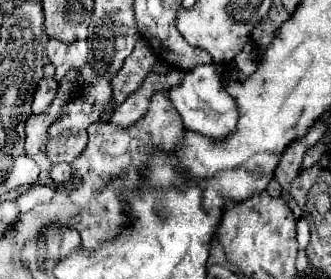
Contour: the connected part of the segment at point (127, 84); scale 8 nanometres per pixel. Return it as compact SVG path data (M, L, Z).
M140 36L134 52L124 60L120 74L111 81L113 96L110 104L106 106L106 112L102 114L102 122L110 122L114 108L141 86L144 76L150 74L154 62L156 62L156 56L150 44L146 44L146 40L142 40Z

